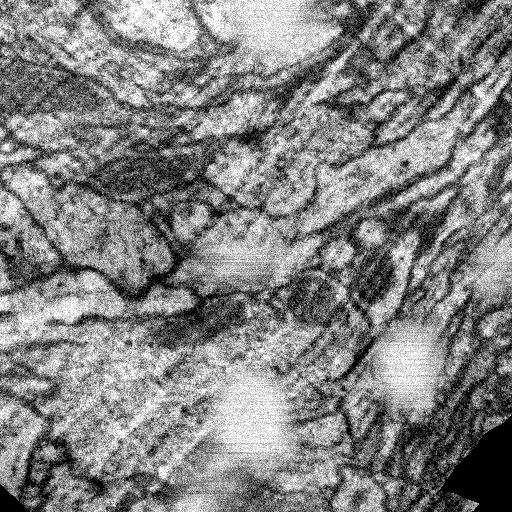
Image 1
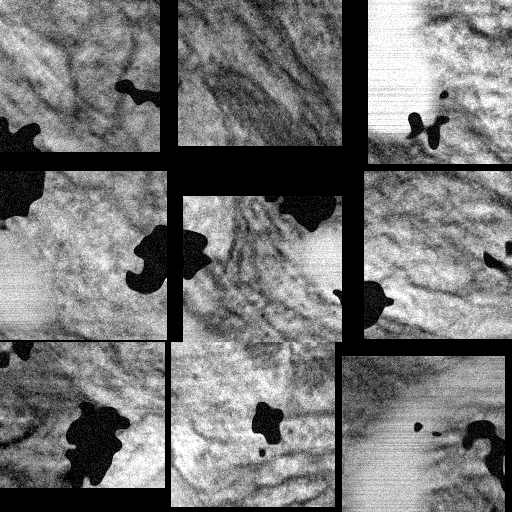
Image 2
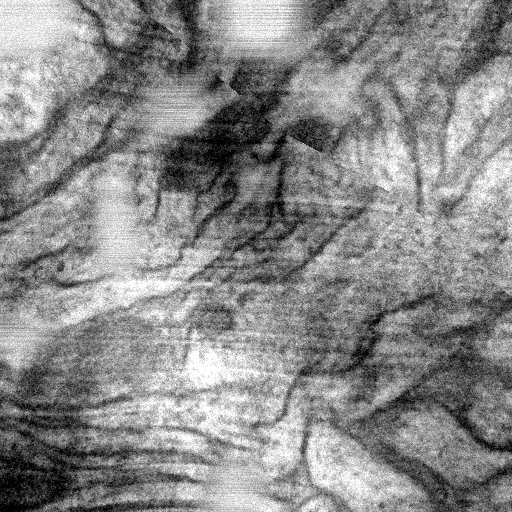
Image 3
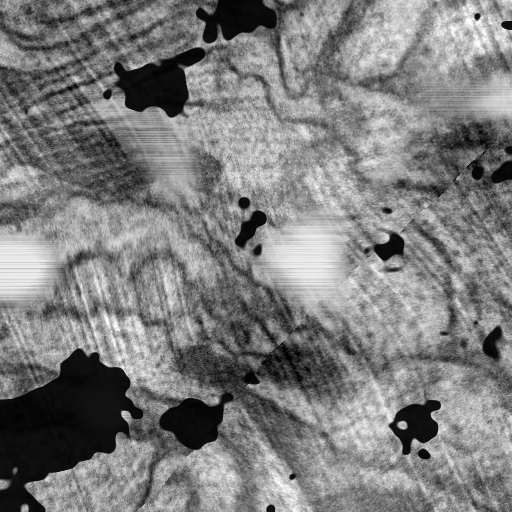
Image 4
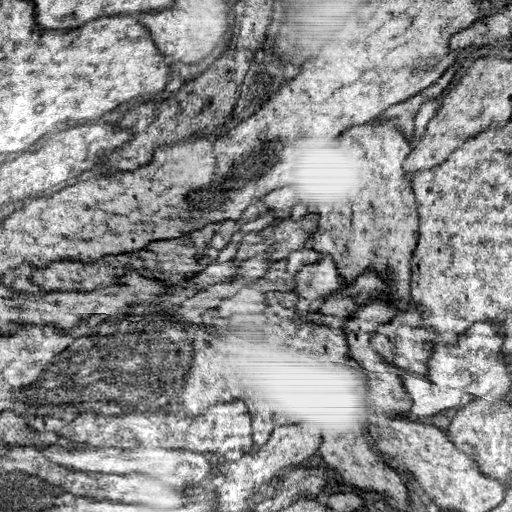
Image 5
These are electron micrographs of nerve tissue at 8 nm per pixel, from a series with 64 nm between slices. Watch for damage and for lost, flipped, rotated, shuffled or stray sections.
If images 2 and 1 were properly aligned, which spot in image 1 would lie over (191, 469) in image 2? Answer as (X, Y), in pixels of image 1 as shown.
(352, 444)

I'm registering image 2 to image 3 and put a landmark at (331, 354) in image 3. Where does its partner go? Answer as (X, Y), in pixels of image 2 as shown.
(144, 363)

